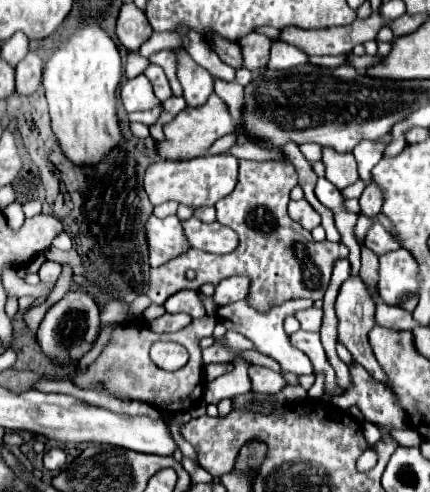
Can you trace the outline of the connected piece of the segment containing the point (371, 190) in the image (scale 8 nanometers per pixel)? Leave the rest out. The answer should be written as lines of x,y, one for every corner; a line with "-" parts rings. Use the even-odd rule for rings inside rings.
368,184
360,196
360,208
364,216
376,216
382,208
382,192
378,192
378,184

